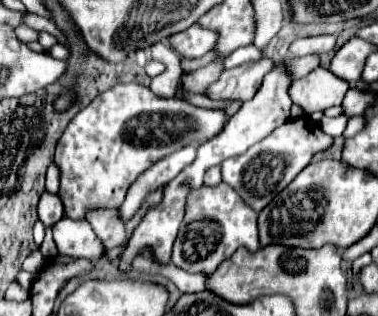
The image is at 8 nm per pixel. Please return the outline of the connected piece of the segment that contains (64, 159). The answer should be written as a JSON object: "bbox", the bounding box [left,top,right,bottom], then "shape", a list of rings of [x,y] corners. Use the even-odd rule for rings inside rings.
{"bbox":[55,43,227,251],"shape":[[[157,43],[151,47],[151,59],[161,61],[165,65],[165,71],[151,79],[149,87],[137,83],[121,83],[97,95],[85,109],[81,109],[71,119],[55,151],[55,165],[61,173],[59,197],[65,205],[65,215],[77,221],[87,219],[97,237],[103,241],[105,251],[115,247],[125,251],[127,247],[127,237],[115,209],[121,205],[129,185],[157,159],[189,143],[201,145],[203,141],[217,135],[227,121],[225,111],[201,109],[189,105],[187,101],[173,99],[179,77],[183,73],[179,67],[179,57],[177,53],[173,53],[173,49]],[[151,91],[157,93],[157,97]],[[107,183],[113,187],[107,187],[105,191]],[[89,209],[95,211],[89,213]]]}

